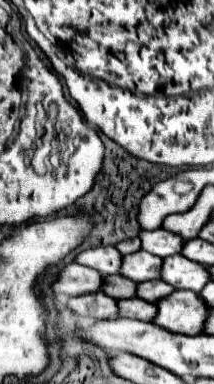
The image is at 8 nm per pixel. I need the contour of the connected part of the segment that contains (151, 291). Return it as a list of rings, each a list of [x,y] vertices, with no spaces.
[[[161,279],[157,281],[143,281],[139,283],[139,295],[137,297],[143,297],[143,299],[149,299],[151,303],[171,295],[175,289],[169,285],[169,283],[163,283]]]

